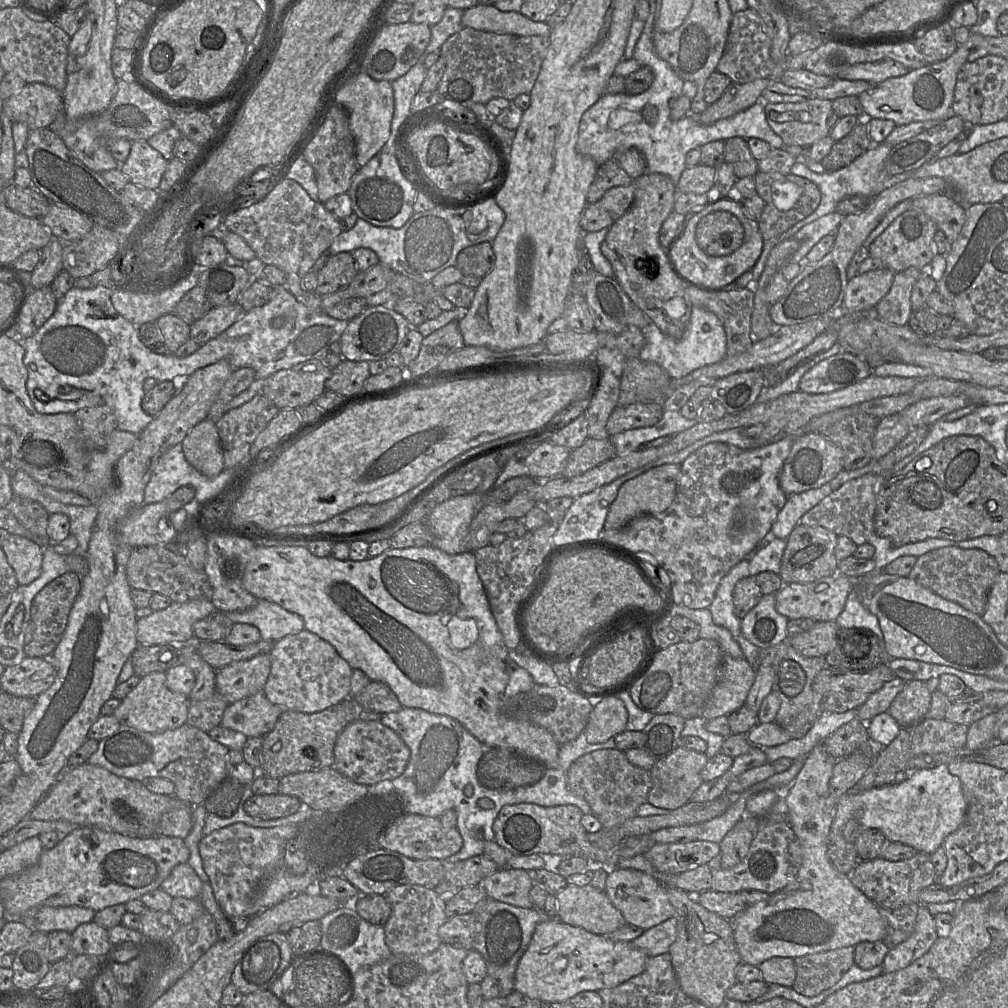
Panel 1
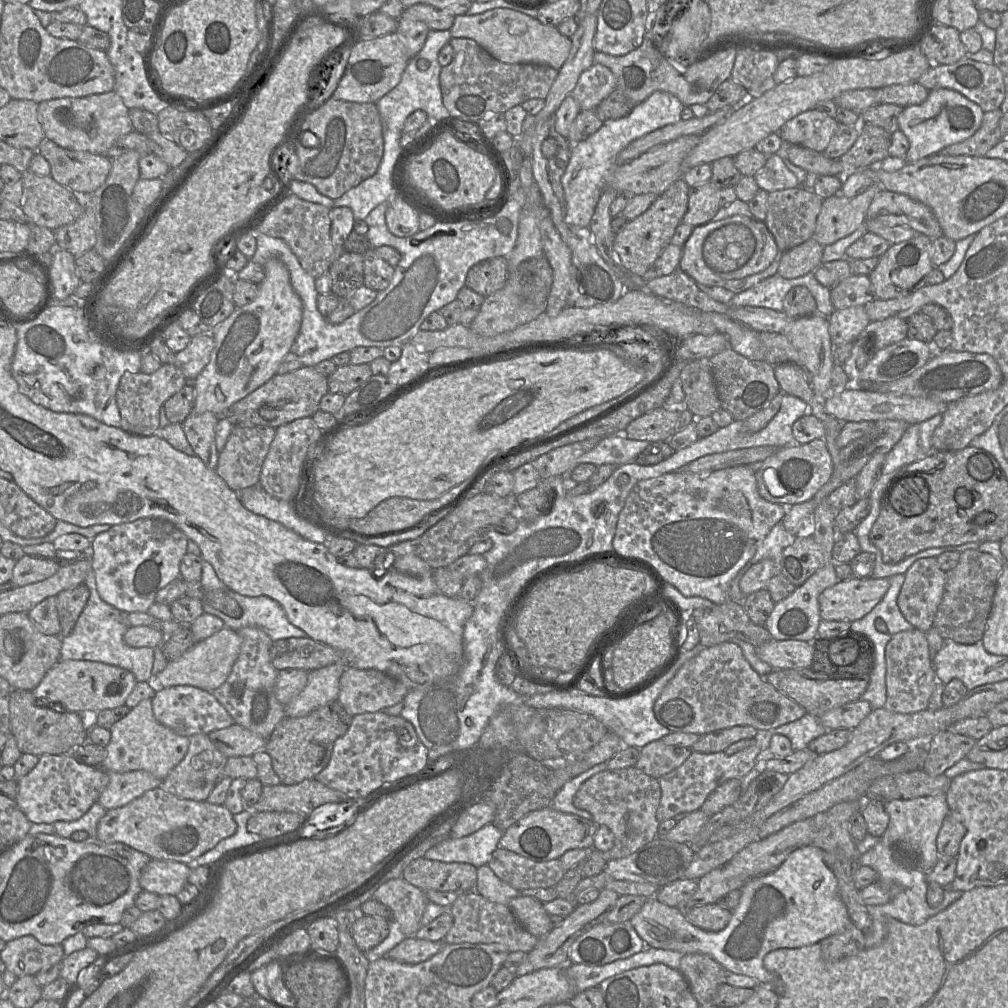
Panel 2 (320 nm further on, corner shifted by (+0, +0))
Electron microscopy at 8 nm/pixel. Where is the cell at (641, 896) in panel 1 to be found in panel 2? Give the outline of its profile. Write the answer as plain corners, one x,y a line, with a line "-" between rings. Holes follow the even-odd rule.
813,845
795,849
774,871
749,879
741,892
729,923
718,932
692,925
682,908
667,906
655,897
647,898
630,923
648,947
681,954
706,954
725,970
752,977
759,985
769,986
771,974
763,964
769,952
819,943
853,924
839,895
835,875
824,862
821,851

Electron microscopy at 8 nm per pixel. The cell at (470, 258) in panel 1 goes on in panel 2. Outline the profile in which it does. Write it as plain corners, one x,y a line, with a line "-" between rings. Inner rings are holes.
499,256
483,260
472,266
467,273
465,285
487,297
503,288
507,279
507,258

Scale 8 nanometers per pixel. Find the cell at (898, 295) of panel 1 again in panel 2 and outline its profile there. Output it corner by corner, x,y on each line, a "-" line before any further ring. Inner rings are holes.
889,317
884,320
870,322
853,342
849,358
844,362
843,369
848,377
854,380
854,385
861,384
859,373
873,356
881,349
907,338
907,320
898,317

